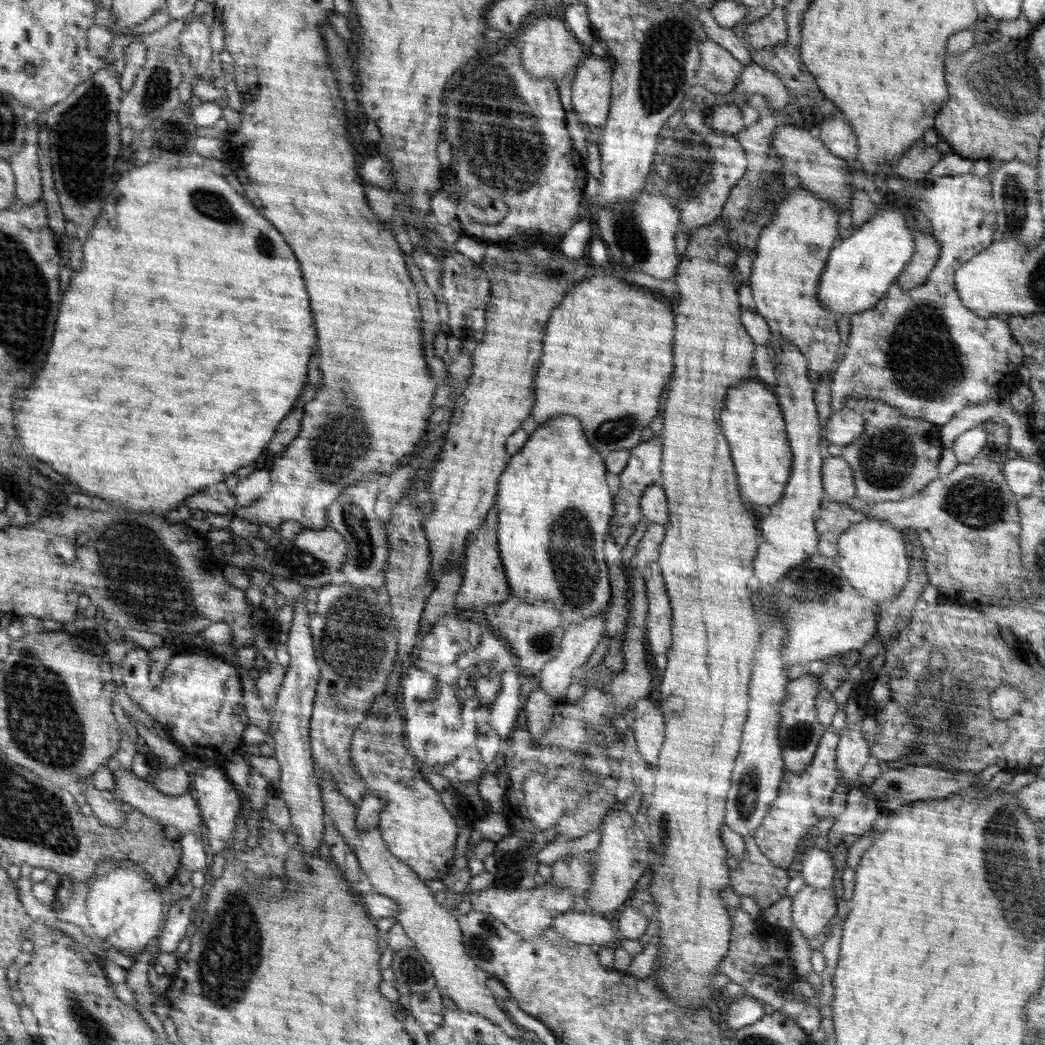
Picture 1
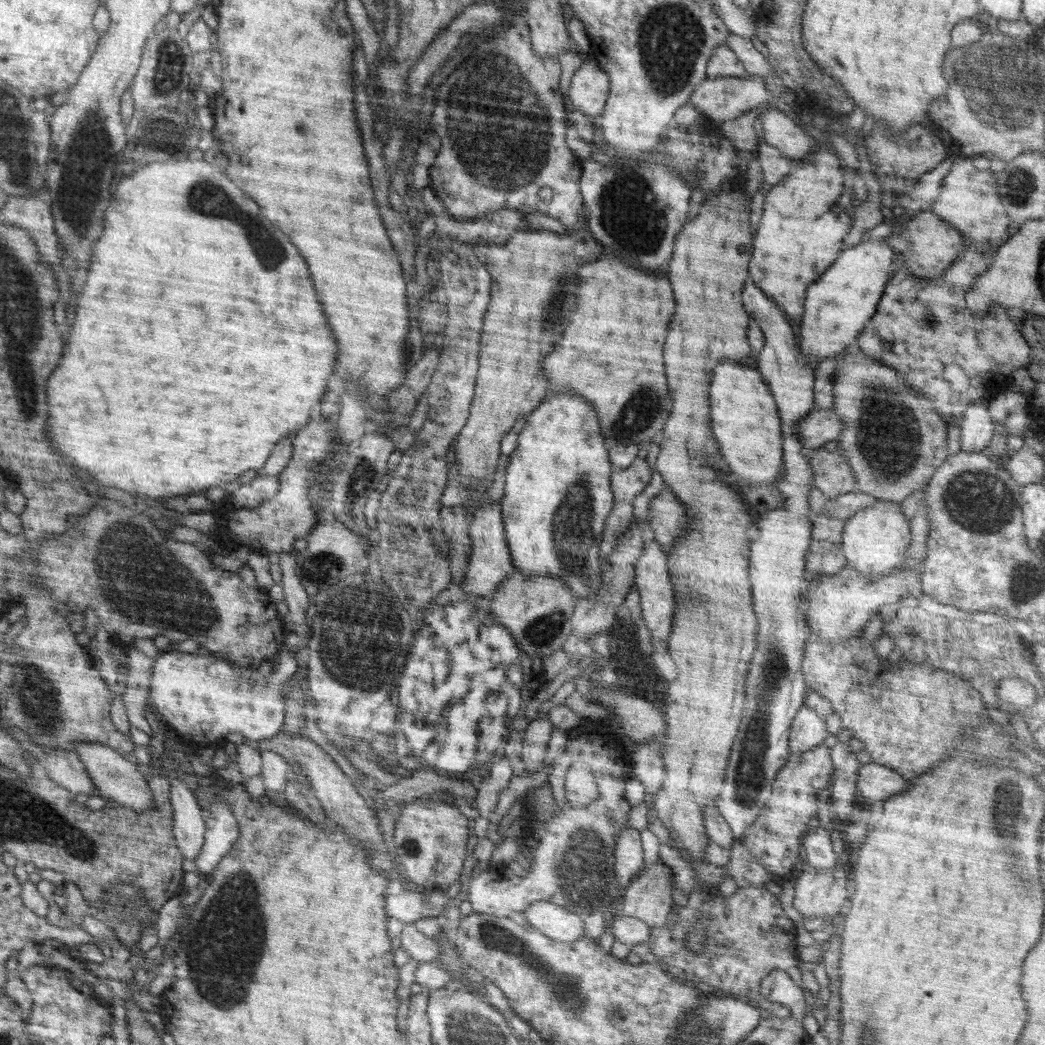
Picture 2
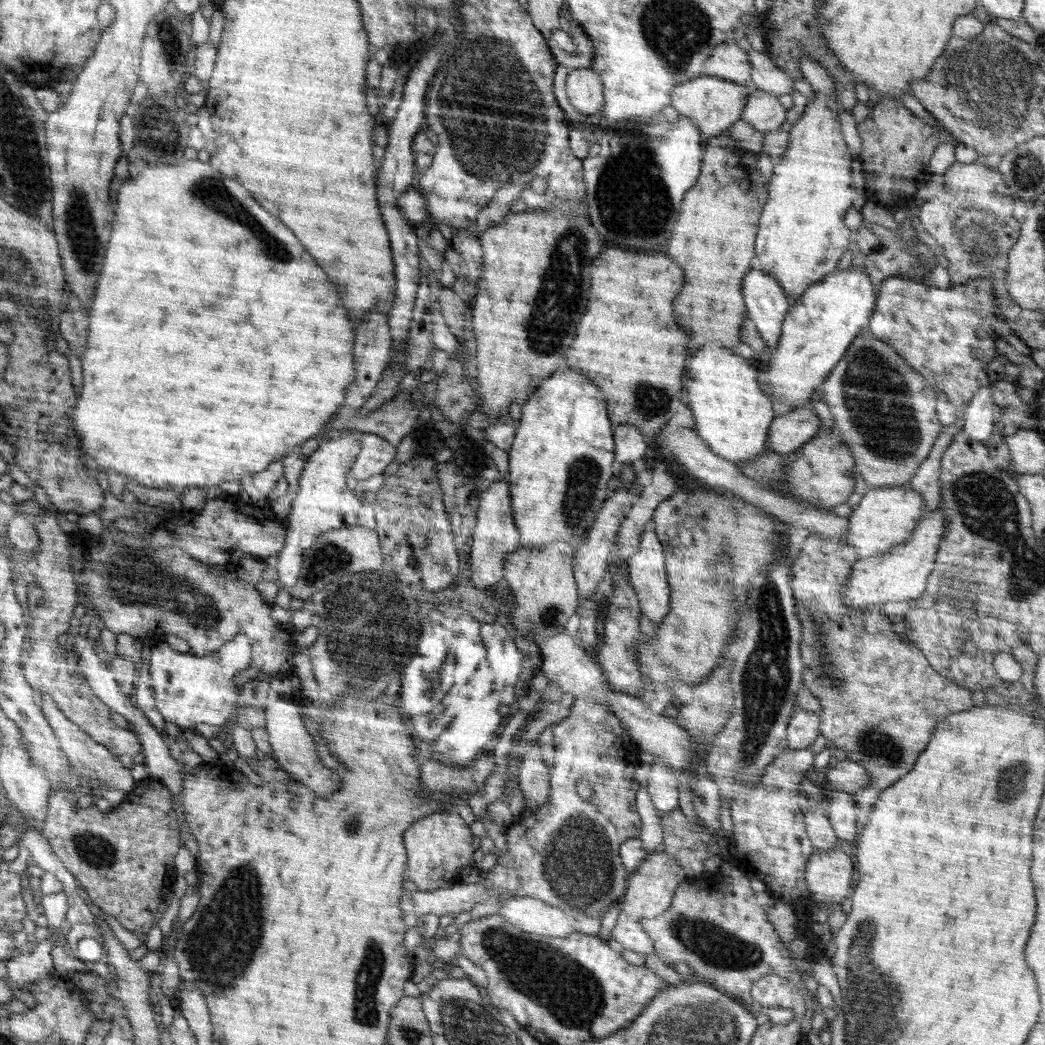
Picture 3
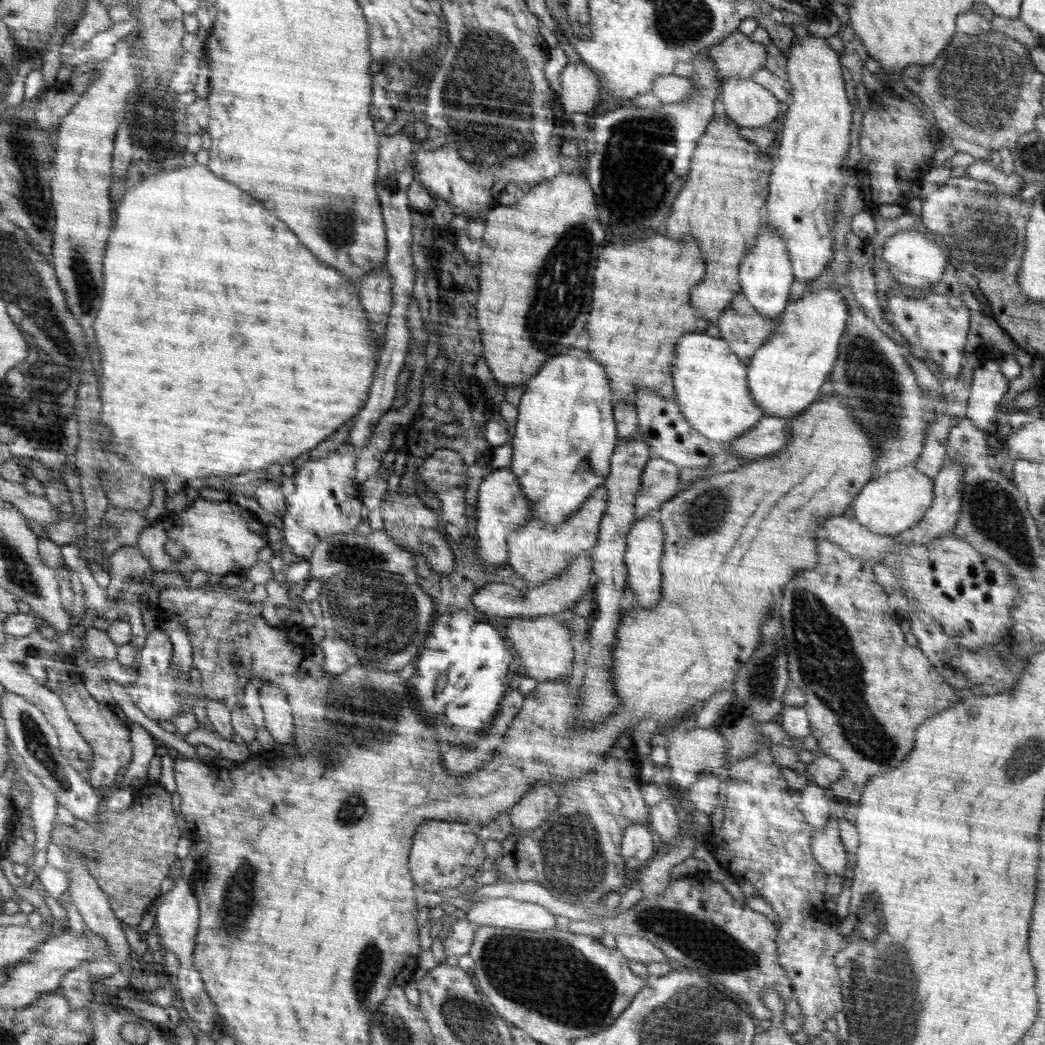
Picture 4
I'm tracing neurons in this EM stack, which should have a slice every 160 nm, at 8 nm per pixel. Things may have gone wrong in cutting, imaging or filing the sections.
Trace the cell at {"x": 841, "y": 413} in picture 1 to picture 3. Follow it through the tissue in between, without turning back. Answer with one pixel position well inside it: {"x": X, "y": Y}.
{"x": 788, "y": 432}

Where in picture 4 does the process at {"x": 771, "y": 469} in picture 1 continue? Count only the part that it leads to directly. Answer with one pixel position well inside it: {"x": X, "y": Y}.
{"x": 710, "y": 384}

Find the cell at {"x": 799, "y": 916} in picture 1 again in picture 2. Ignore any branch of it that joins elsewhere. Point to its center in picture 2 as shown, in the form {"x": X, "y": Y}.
{"x": 818, "y": 893}

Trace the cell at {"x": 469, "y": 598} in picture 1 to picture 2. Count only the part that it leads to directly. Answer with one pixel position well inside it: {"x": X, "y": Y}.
{"x": 490, "y": 563}

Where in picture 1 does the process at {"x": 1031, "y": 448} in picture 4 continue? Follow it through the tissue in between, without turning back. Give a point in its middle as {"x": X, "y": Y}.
{"x": 1023, "y": 476}

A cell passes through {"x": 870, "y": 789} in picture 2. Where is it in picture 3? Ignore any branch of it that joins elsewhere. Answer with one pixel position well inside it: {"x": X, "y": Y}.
{"x": 847, "y": 776}

